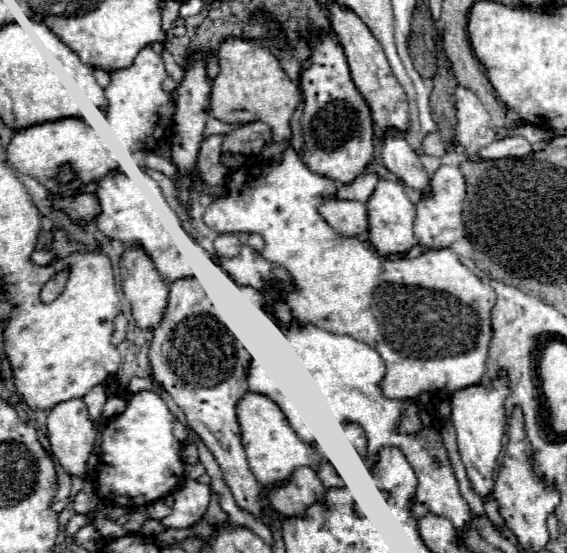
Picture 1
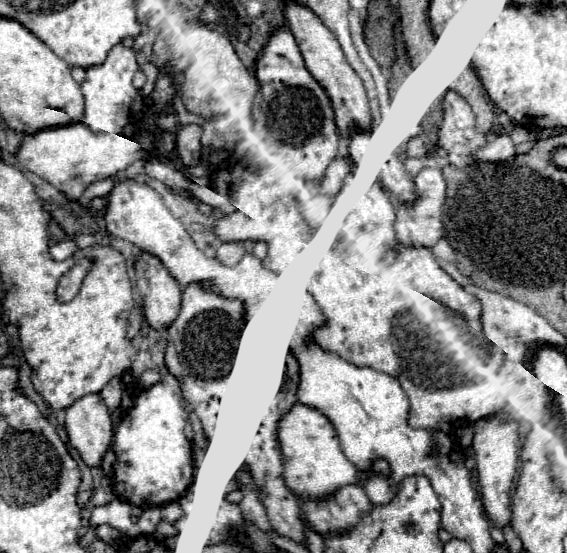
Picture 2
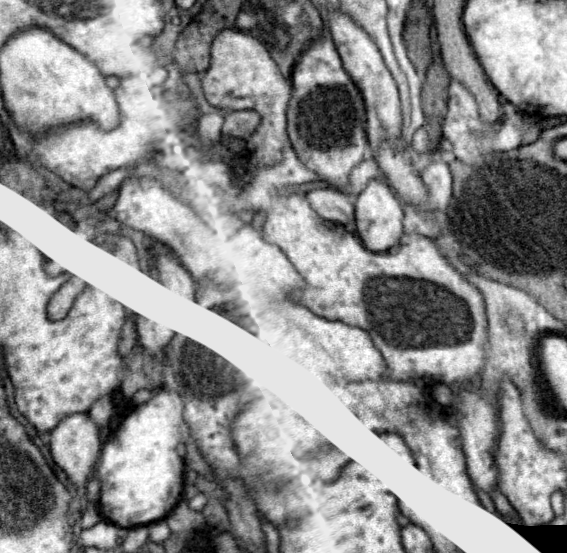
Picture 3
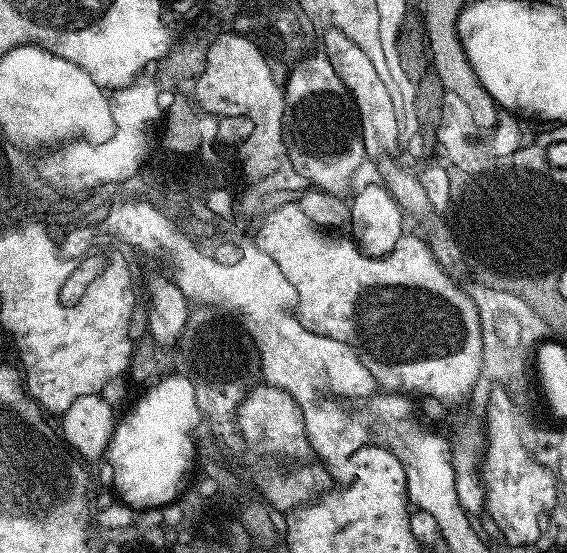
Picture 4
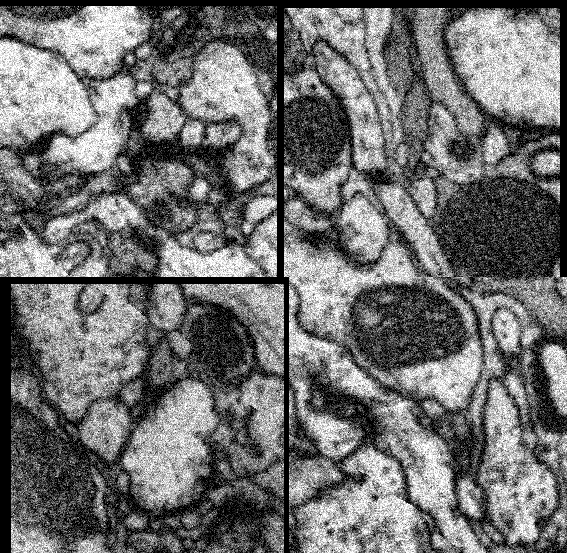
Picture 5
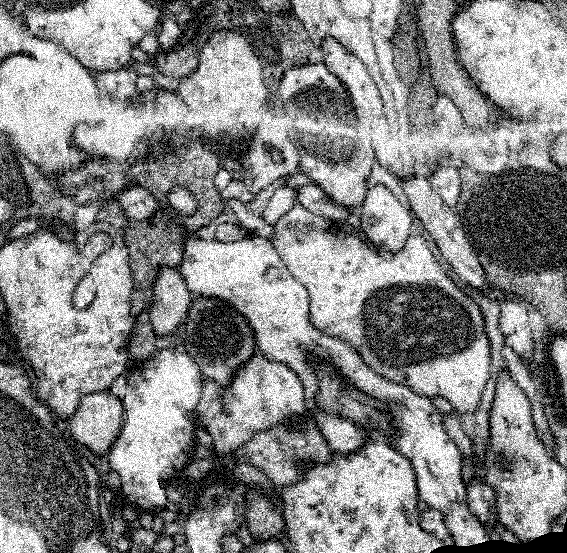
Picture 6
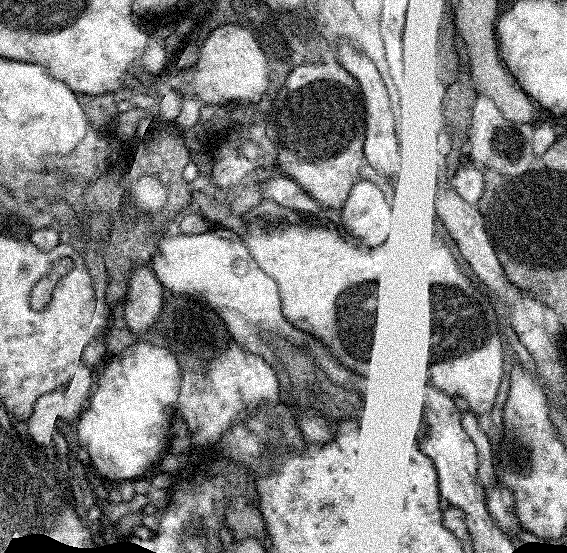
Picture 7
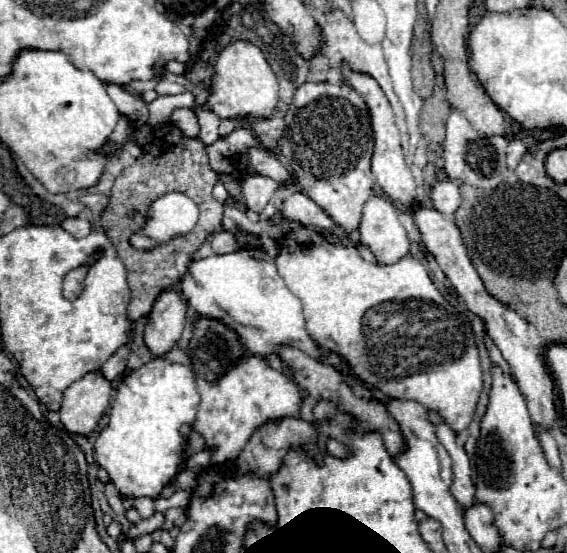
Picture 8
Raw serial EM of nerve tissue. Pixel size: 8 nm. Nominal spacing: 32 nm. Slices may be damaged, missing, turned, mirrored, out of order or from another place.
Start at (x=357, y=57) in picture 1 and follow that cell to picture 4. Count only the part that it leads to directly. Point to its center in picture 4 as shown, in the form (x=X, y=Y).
(x=353, y=68)

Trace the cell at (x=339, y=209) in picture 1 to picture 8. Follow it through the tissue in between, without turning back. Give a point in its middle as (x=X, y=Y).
(x=299, y=208)

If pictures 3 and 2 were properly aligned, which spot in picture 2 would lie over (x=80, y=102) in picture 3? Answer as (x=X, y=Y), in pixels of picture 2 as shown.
(x=47, y=96)

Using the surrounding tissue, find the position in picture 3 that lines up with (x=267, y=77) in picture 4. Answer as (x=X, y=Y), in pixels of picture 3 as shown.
(x=272, y=71)

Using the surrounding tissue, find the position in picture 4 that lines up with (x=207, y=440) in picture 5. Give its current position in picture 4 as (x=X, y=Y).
(x=190, y=434)

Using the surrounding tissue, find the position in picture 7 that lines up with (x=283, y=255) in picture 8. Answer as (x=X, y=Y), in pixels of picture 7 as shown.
(x=255, y=236)

